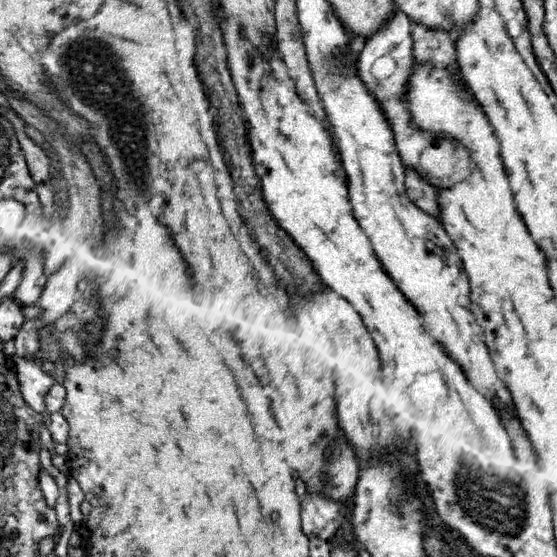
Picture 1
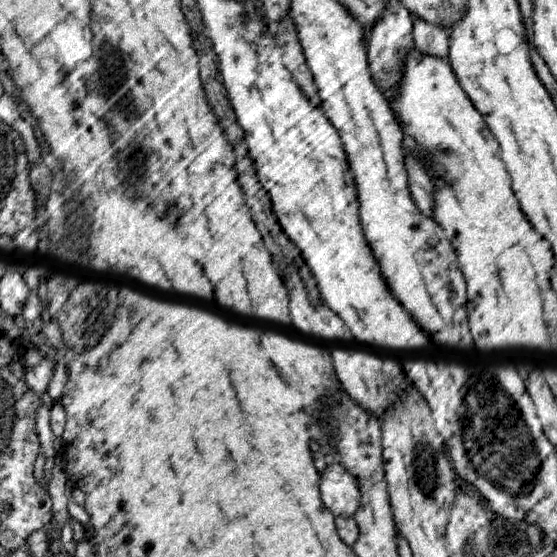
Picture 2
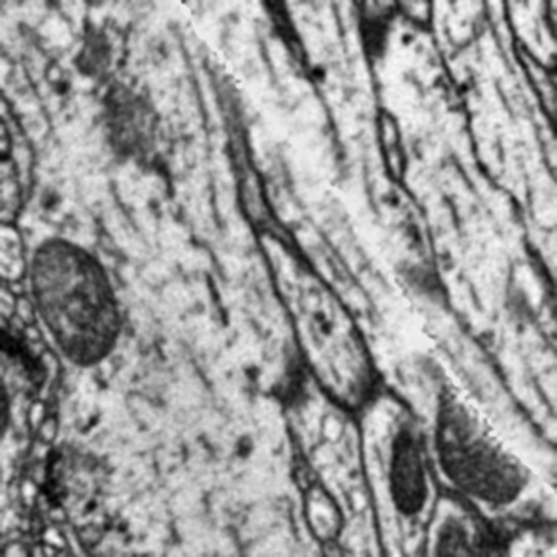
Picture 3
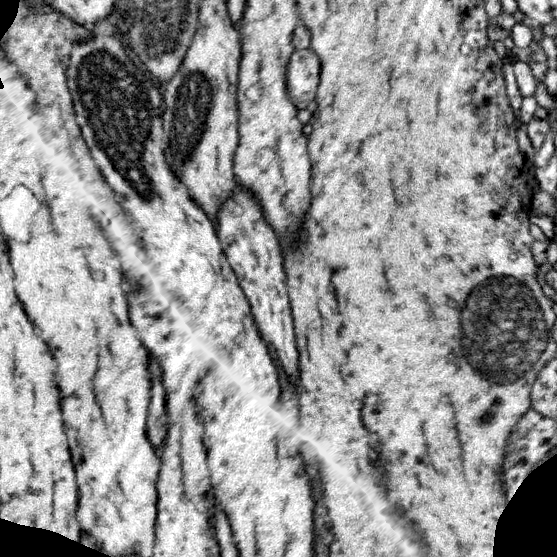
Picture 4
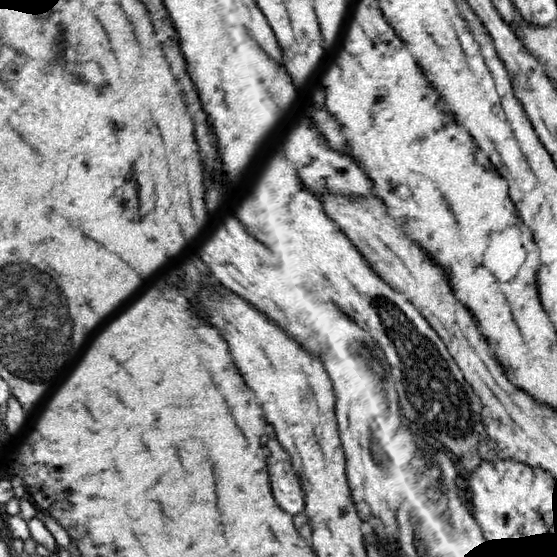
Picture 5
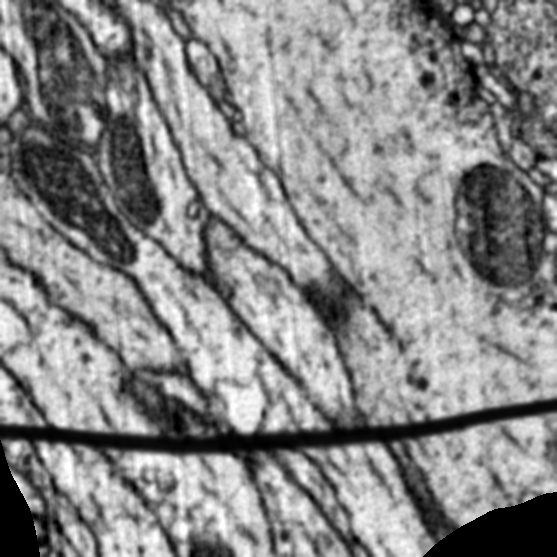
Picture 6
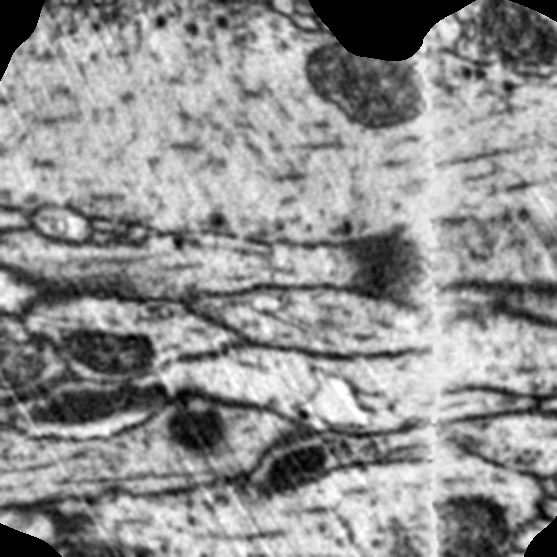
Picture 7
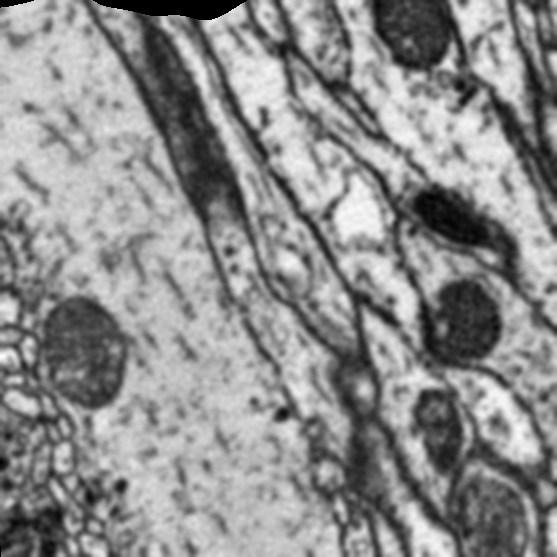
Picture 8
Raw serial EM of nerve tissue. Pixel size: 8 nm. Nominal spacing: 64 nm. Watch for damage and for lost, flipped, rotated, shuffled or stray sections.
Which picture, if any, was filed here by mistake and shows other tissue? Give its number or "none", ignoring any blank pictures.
none

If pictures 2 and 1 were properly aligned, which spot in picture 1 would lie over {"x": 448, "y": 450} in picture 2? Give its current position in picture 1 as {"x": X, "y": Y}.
{"x": 431, "y": 491}

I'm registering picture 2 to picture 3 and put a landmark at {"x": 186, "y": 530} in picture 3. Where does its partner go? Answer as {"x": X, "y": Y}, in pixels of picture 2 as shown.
{"x": 195, "y": 521}

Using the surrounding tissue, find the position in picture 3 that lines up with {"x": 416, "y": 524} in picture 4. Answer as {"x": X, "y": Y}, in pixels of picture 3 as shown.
{"x": 102, "y": 73}

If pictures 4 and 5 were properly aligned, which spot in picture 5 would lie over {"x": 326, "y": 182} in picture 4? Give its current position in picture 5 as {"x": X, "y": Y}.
{"x": 229, "y": 380}

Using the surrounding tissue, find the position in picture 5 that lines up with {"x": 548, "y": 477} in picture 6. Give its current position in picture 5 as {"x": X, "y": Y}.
{"x": 18, "y": 33}

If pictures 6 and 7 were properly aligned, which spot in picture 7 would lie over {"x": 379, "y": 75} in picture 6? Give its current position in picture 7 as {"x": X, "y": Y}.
{"x": 163, "y": 67}

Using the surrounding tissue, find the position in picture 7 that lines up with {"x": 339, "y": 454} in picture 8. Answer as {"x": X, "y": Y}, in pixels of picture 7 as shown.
{"x": 152, "y": 251}

